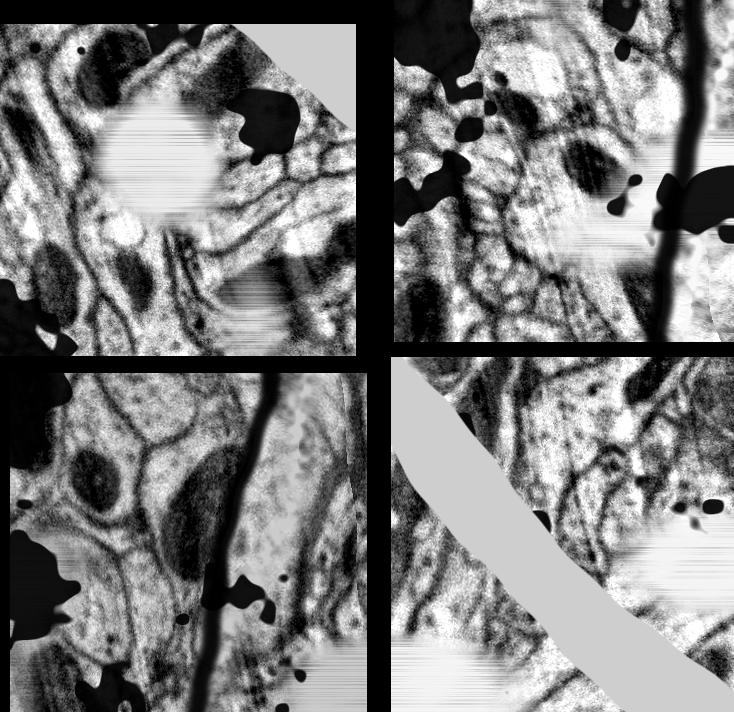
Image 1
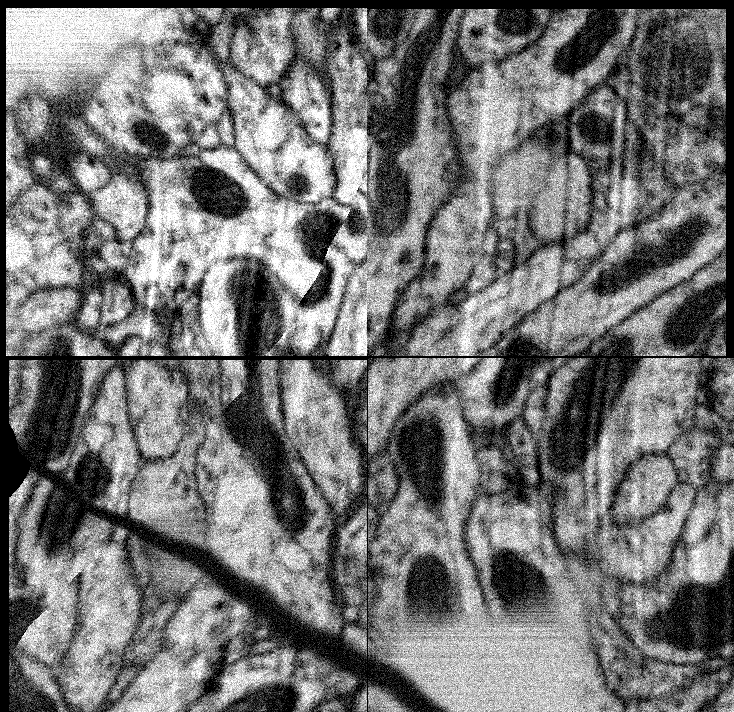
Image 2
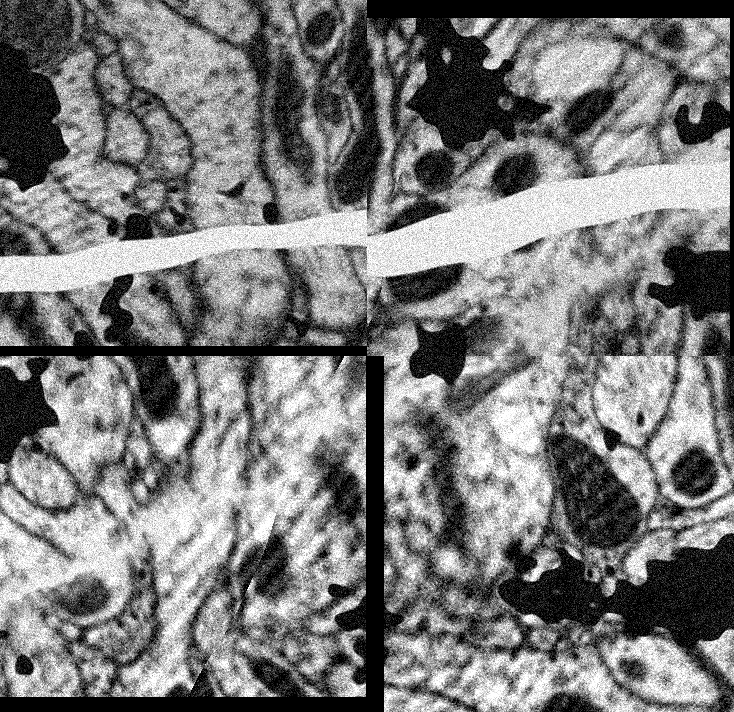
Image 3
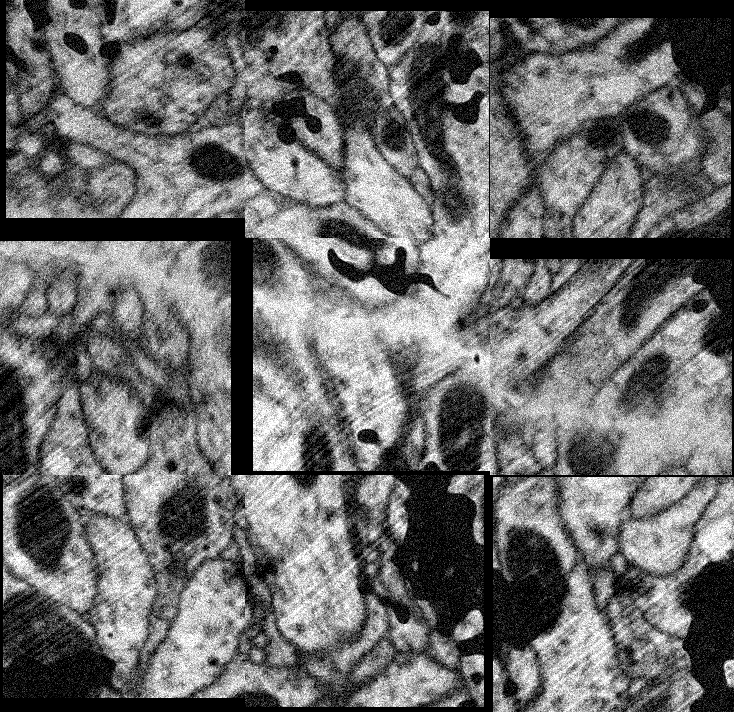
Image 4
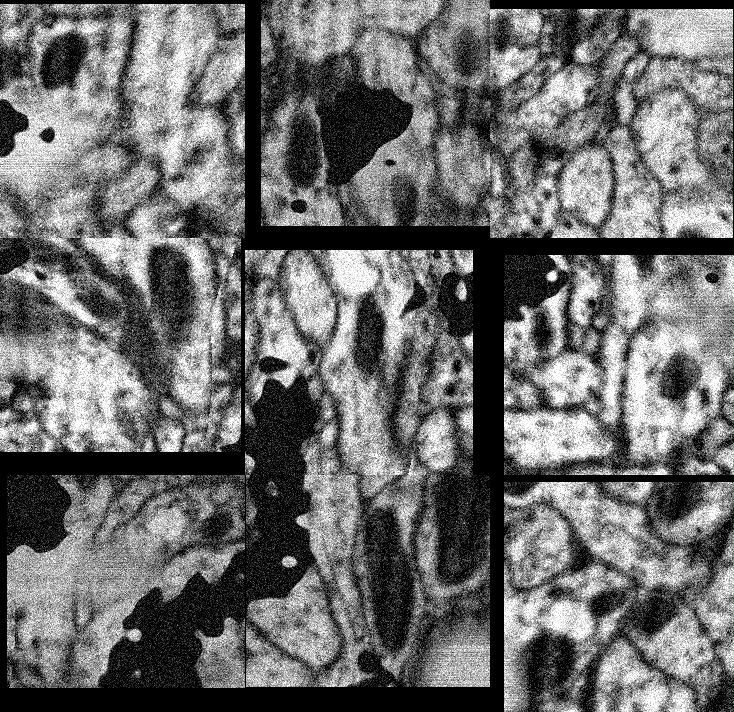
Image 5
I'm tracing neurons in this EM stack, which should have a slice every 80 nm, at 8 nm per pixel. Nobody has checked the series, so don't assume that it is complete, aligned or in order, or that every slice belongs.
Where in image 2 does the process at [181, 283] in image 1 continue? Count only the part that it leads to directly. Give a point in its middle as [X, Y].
[629, 674]

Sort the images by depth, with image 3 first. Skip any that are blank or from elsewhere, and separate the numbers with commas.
3, 1, 2, 4, 5

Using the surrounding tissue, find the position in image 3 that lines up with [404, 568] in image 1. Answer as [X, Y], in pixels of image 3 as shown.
[284, 162]

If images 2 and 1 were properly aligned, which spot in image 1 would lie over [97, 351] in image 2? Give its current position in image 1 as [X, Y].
[474, 311]

